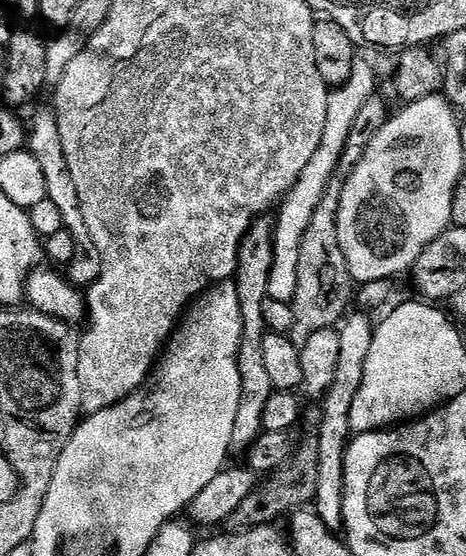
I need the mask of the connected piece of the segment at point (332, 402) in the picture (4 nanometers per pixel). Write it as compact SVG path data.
M353 310L341 321L337 332L340 341L339 362L336 363L335 378L329 391L324 395L321 425L317 436L318 444L318 488L315 499L315 511L323 522L334 530L344 525L343 498L345 497L345 450L351 439L349 415L355 394L363 386L363 366L367 366L367 354L371 350L371 338L375 320L365 310Z

